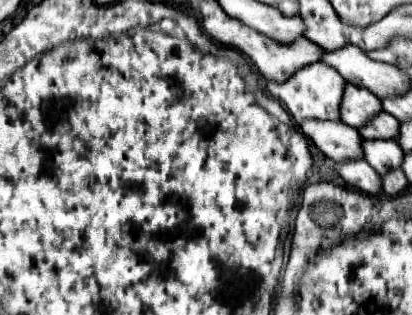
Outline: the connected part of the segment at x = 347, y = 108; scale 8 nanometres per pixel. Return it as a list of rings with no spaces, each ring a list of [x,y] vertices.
[[[348,84],[342,98],[342,122],[346,122],[352,128],[362,128],[370,116],[376,116],[382,110],[382,104],[378,104],[378,96],[374,96],[366,88],[358,88]]]

